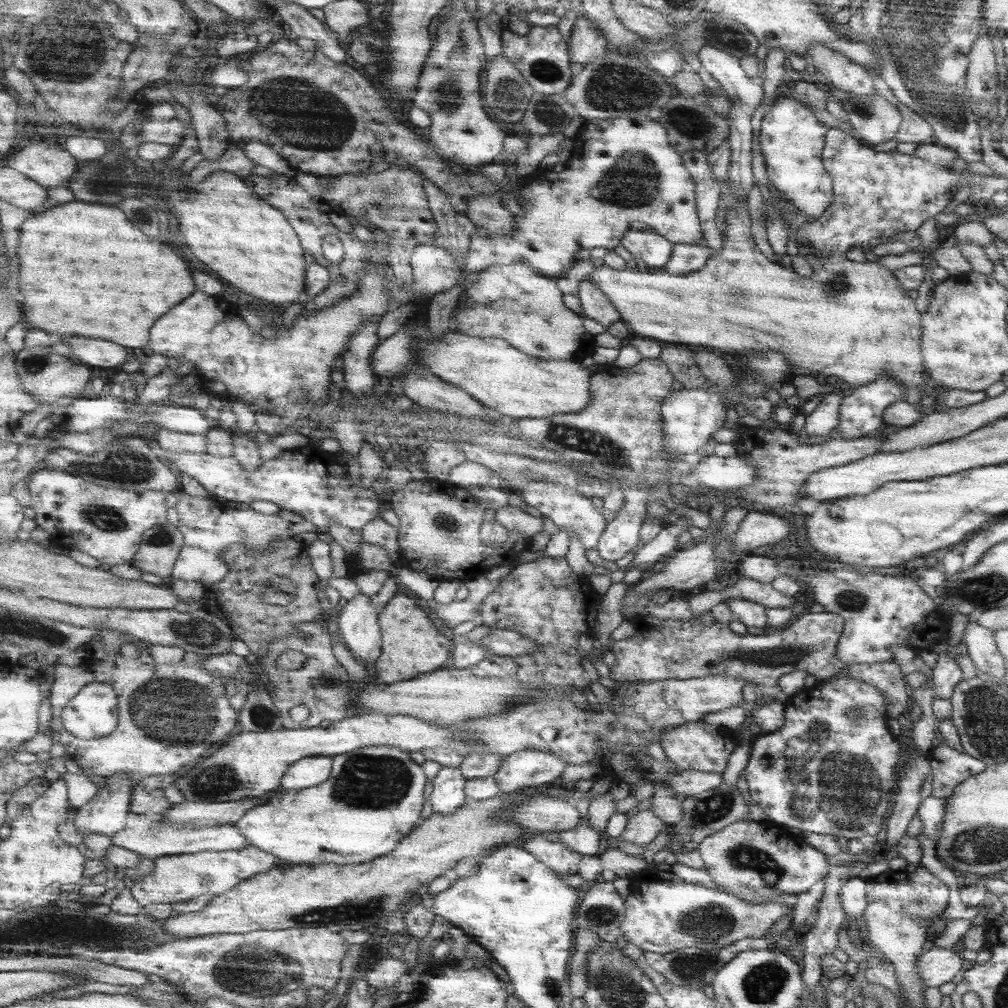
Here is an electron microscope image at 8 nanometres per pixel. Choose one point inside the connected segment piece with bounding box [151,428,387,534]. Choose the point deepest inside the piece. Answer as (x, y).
(309, 481)

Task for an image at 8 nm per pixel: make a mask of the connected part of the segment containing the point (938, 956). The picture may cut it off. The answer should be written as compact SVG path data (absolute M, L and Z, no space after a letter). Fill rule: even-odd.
M933 946L931 950L923 952L919 958L917 958L917 972L919 972L919 978L923 980L923 984L929 988L929 986L941 986L945 982L951 982L953 976L961 970L963 966L963 958L961 958L961 952L953 952L951 950L945 950L945 948L937 948Z

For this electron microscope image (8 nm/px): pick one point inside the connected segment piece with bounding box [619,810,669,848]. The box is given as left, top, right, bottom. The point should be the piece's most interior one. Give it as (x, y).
(644, 827)

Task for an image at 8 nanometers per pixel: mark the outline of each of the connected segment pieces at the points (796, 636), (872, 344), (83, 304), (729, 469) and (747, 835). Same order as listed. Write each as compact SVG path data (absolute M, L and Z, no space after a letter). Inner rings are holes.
M711 610L703 612L703 614L693 612L689 622L657 620L653 616L647 616L647 620L643 620L641 616L633 616L631 622L635 626L639 626L639 622L641 622L643 626L633 636L611 644L611 650L615 652L615 662L613 662L613 666L609 666L609 678L619 684L621 682L631 682L631 684L641 682L643 684L643 682L659 682L659 680L663 680L663 682L665 680L693 680L693 678L711 678L711 676L747 680L747 684L743 686L743 702L749 702L751 710L755 712L761 706L767 706L771 702L783 704L787 700L787 696L779 688L779 678L783 674L789 674L793 670L805 670L811 678L825 684L843 670L843 664L837 660L837 654L835 654L835 646L843 632L843 618L839 618L835 614L827 614L827 612L803 614L799 620L795 620L785 630L769 630L769 632L765 630L765 636L739 636L739 634L733 634L729 628L725 628L717 620L711 626L703 626L703 624L699 624L699 618L705 614L711 614Z
M739 198L723 210L727 210L721 228L725 236L723 248L695 274L675 276L667 270L613 270L605 264L591 274L593 282L619 308L623 322L631 324L631 330L635 332L633 336L673 342L677 346L711 346L725 354L773 348L785 354L795 374L825 374L831 380L839 378L841 384L849 384L851 390L873 382L881 372L885 372L905 386L905 402L921 404L929 388L929 384L921 384L927 382L923 358L917 346L921 314L915 310L915 300L907 296L907 290L889 268L883 268L879 262L851 262L845 256L831 256L813 270L813 276L803 278L795 274L789 264L775 264L757 250L751 236L747 200ZM751 330L757 330L759 334L753 336Z
M69 202L43 214L35 214L23 224L17 254L21 262L19 282L25 296L23 310L27 314L27 322L33 328L59 338L83 336L109 340L127 348L145 348L153 324L197 290L187 262L167 244L153 238L149 240L149 236L145 236L123 214L123 210L113 206Z
M703 456L691 472L699 480L699 488L735 490L755 482L755 468L741 458Z
M769 820L729 824L723 830L705 838L697 850L703 856L705 866L707 866L705 870L711 874L715 886L721 892L735 896L747 904L767 904L769 900L773 900L781 894L795 894L797 896L801 892L807 892L809 886L813 886L815 882L821 882L829 872L829 864L825 860L825 854L811 848L799 834L791 836L791 832L787 832L785 826L775 826Z

